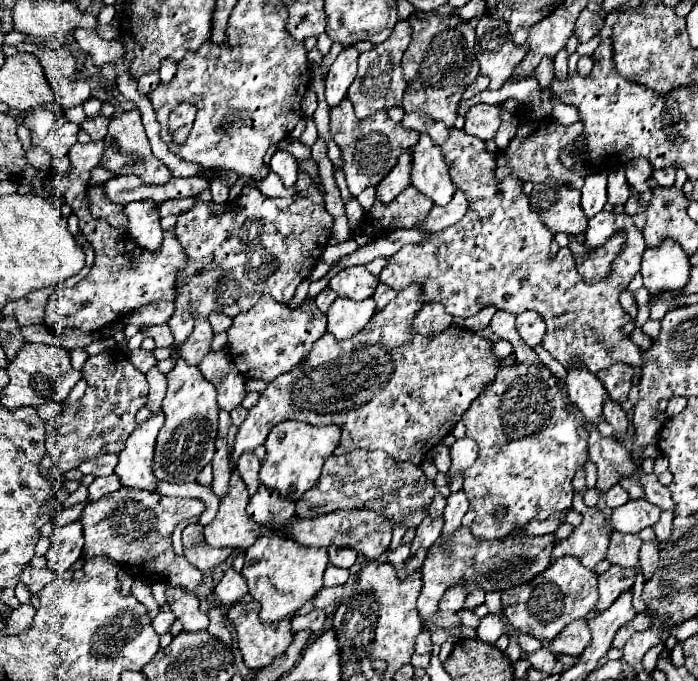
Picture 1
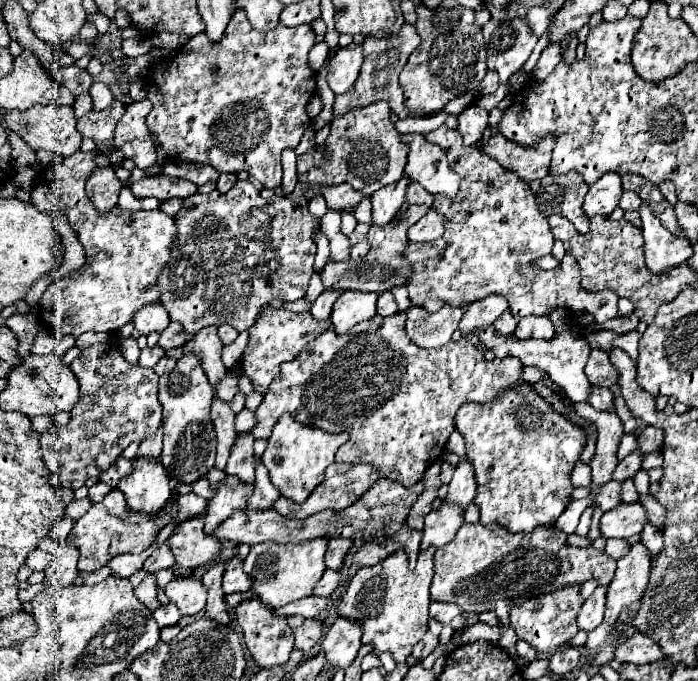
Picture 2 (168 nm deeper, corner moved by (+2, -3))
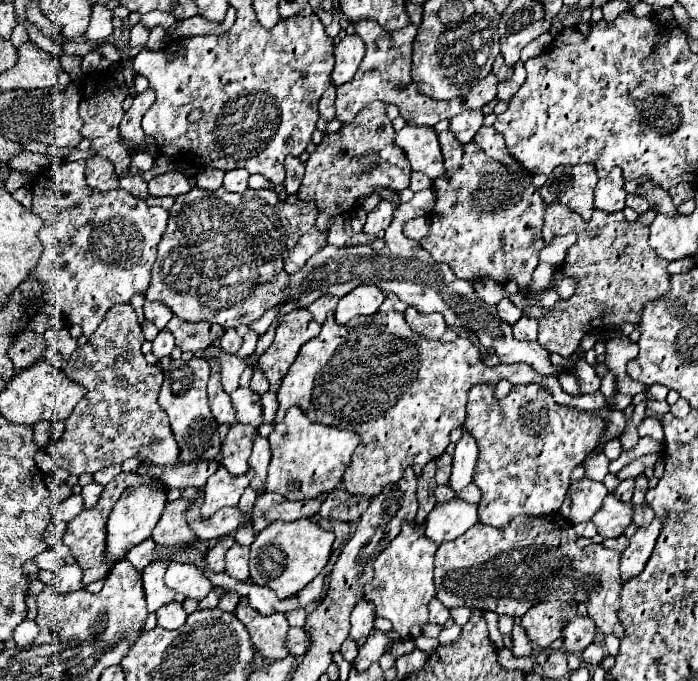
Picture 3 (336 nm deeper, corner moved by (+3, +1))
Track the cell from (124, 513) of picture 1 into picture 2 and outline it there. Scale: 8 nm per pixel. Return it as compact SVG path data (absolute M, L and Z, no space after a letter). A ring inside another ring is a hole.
M114 488L102 502L92 504L92 508L80 520L76 520L76 524L68 536L68 544L76 546L80 552L78 570L94 572L94 570L104 568L116 554L124 554L124 552L140 554L142 550L146 550L156 540L154 526L156 526L156 522L150 522L146 516L128 512L122 492L118 488Z

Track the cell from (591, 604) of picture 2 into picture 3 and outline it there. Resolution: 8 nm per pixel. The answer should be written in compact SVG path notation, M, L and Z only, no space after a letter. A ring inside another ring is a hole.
M575 616L563 626L563 640L567 652L583 652L595 636L595 622L591 616Z

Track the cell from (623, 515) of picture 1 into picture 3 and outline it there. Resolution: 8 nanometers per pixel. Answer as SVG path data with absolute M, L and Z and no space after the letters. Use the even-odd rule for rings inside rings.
M609 494L603 500L603 506L593 516L593 522L597 524L597 530L603 538L617 538L625 532L625 528L633 520L633 508L627 502L617 500L613 494Z

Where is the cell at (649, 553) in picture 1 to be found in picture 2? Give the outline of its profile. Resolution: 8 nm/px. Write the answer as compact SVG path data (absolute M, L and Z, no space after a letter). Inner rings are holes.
M646 524L646 528L642 528L642 532L640 532L640 536L642 536L642 544L650 550L650 554L652 556L656 556L660 550L662 550L662 532L654 526L654 524Z

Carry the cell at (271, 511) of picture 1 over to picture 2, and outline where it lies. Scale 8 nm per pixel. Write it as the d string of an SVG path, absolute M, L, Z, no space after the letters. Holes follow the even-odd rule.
M256 460L256 482L254 482L254 494L248 500L248 508L268 510L272 502L276 502L278 498L280 498L280 492L270 482L266 466L262 464L262 460Z

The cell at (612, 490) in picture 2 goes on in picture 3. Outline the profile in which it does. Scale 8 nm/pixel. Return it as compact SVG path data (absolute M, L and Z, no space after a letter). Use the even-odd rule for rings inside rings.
M583 478L571 484L569 494L573 498L569 520L573 524L579 524L579 522L589 522L595 516L597 508L601 508L603 498L607 496L607 488L603 486L603 482Z

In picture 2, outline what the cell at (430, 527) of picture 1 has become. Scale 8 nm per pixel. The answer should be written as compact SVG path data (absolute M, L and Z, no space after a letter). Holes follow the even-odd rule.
M442 502L438 510L432 510L424 522L424 538L420 550L430 546L440 548L454 540L458 528L464 524L464 508L454 508L454 504Z

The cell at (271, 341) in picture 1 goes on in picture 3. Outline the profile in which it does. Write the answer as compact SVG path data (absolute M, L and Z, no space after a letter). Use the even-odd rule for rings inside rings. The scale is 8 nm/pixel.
M305 308L293 310L281 318L271 346L257 360L257 368L265 374L265 378L271 384L269 386L271 392L279 388L281 378L285 376L291 362L295 360L299 348L307 340L315 338L319 330L321 330L321 324L317 324Z

